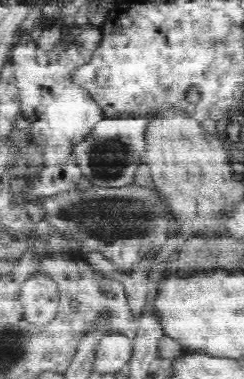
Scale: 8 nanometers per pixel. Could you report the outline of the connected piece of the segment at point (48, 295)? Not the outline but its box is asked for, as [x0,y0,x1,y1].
[23,276,58,330]

